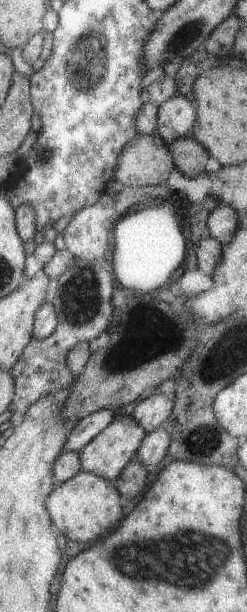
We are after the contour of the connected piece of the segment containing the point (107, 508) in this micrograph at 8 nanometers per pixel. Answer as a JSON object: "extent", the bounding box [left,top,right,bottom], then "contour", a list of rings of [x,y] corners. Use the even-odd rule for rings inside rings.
{"extent":[46,450,124,543],"contour":[[[63,450],[53,462],[52,475],[56,487],[47,498],[46,508],[55,531],[61,535],[73,541],[89,543],[109,534],[122,520],[121,508],[124,502],[117,488],[112,481],[83,470],[80,452]]]}

